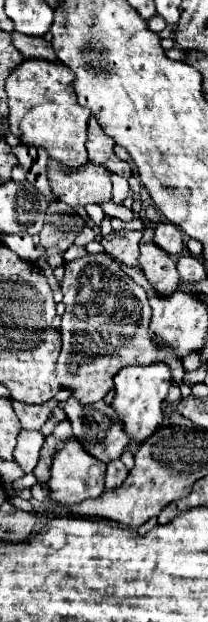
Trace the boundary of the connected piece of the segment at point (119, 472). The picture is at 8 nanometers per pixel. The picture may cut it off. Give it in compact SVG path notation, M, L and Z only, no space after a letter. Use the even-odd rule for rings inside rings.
M118 459L118 461L110 461L110 463L106 465L106 479L104 479L106 489L118 487L118 485L126 479L126 475L128 475L128 469L124 467L124 463L122 463L120 459Z

